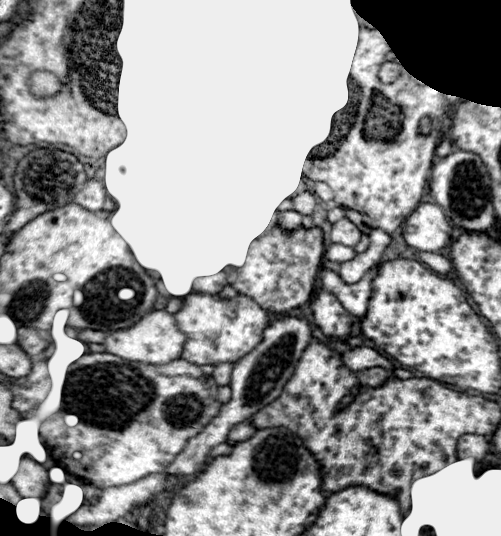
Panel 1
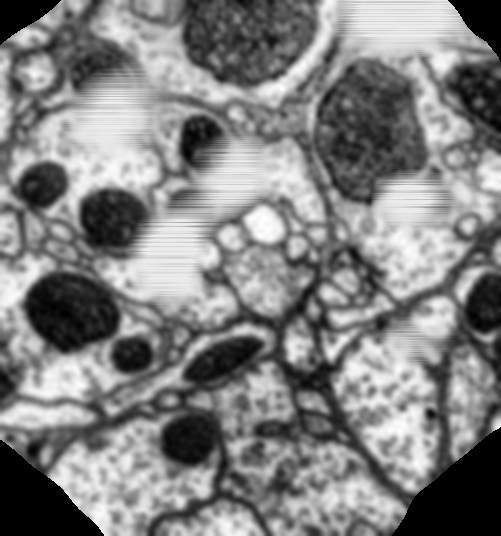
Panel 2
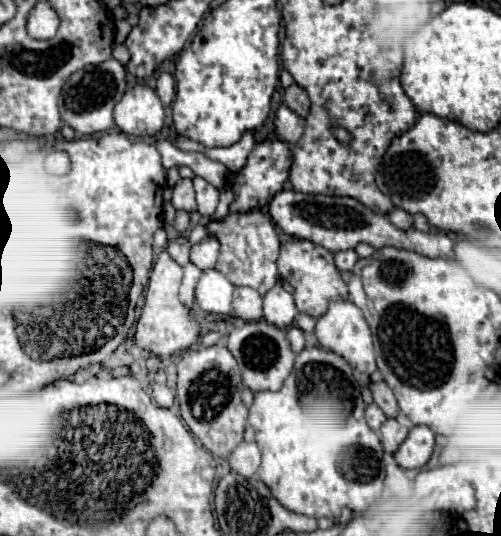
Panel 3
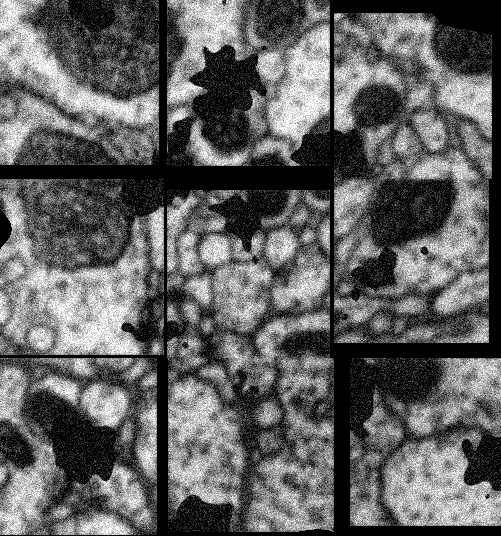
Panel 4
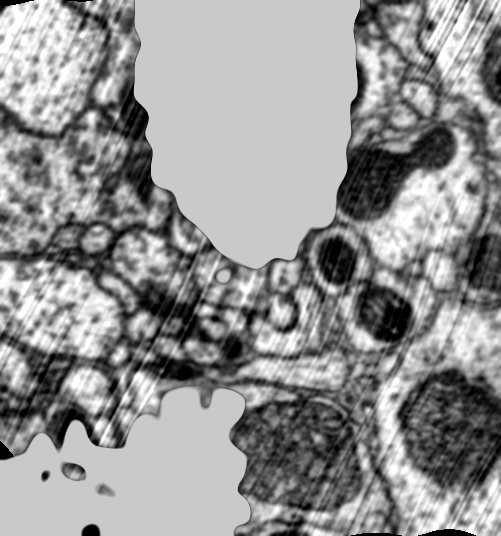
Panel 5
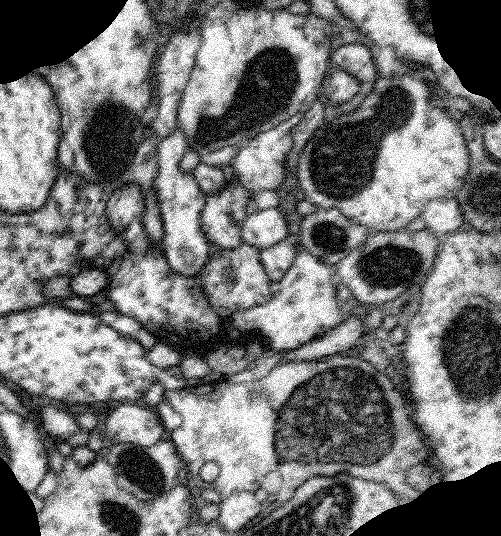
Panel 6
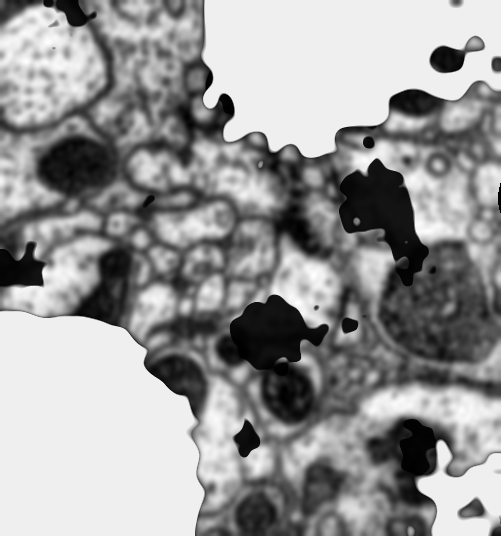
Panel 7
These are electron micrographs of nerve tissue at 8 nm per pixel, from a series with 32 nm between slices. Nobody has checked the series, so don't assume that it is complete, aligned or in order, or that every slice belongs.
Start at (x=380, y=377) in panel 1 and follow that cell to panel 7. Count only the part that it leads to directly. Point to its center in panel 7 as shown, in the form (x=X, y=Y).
(x=196, y=78)

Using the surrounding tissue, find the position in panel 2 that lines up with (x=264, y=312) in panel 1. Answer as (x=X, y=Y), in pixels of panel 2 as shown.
(x=240, y=309)

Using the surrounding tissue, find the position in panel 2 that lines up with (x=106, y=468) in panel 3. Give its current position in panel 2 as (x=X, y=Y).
(x=236, y=22)

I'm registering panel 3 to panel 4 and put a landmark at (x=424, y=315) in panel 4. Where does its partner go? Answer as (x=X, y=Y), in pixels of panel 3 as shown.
(x=445, y=236)

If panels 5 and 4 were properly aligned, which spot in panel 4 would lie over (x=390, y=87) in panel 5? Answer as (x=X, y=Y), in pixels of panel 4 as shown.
(x=434, y=163)

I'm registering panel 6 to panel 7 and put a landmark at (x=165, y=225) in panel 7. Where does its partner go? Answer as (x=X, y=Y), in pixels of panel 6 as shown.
(x=177, y=190)

